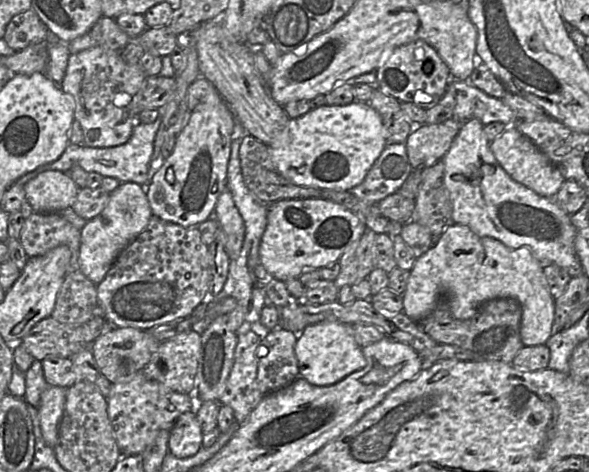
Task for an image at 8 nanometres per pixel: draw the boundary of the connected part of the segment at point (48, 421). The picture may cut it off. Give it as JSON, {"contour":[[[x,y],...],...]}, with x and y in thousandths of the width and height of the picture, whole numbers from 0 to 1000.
{"contour":[[[81,818],[71,833],[65,860],[70,915],[78,941],[87,949],[98,934],[98,903],[109,871],[114,824]]]}

